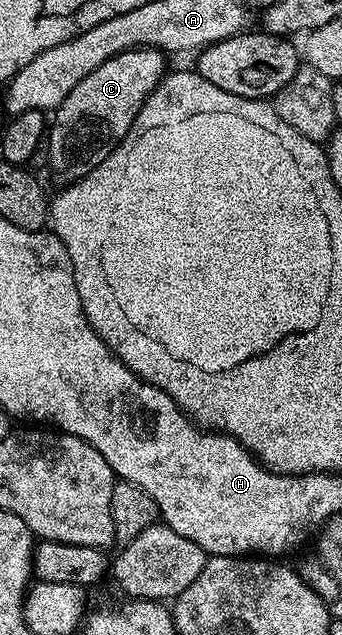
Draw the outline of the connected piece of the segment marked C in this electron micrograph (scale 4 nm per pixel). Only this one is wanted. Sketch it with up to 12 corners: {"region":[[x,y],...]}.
{"region":[[128,49],[87,75],[47,129],[72,183],[125,138],[166,54]]}

